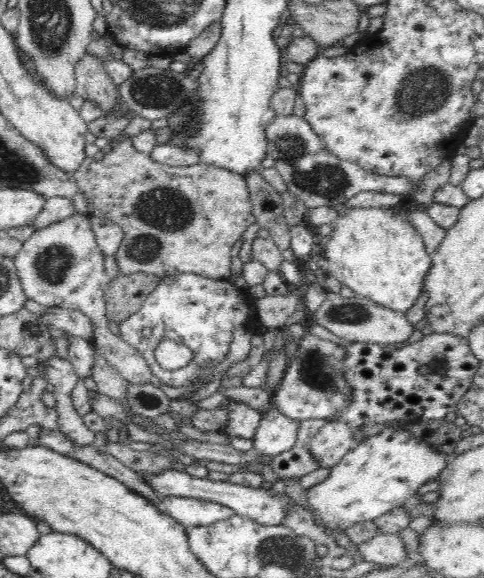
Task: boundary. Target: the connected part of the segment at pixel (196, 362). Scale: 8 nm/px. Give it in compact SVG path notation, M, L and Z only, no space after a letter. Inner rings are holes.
M176 273L175 275L164 277L157 284L157 287L145 298L141 309L137 313L132 313L120 326L120 336L123 341L139 350L144 359L150 366L152 373L165 385L171 387L181 387L181 385L190 385L193 381L206 377L213 371L214 367L219 365L229 351L229 343L232 341L235 327L243 326L243 329L252 330L257 326L255 304L252 296L243 291L239 291L230 282L230 280L209 278L200 276L196 273ZM163 339L172 339L177 343L185 344L191 348L193 357L187 367L169 371L161 368L155 360L155 349Z

